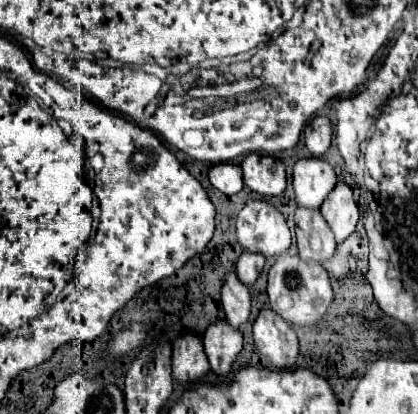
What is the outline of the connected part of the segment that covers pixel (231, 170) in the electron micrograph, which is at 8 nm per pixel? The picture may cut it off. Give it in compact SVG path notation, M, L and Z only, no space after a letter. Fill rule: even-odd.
M214 165L208 173L210 183L224 193L226 197L236 195L244 185L242 185L242 169L238 165Z

